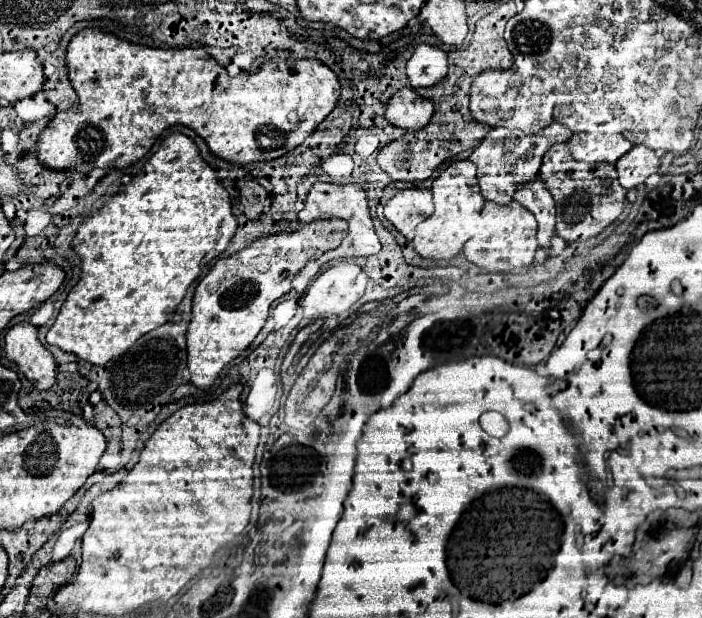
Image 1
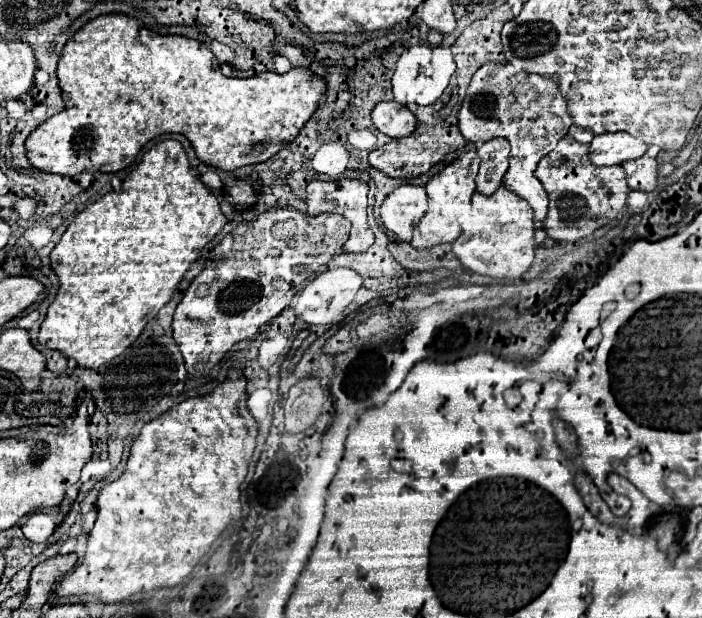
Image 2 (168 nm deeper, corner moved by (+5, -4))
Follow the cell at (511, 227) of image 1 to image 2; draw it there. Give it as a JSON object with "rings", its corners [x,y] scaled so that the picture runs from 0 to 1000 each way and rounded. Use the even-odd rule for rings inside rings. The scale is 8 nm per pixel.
{"rings":[[[721,303],[707,306],[701,316],[687,316],[675,312],[672,316],[672,348],[667,364],[658,371],[655,383],[644,393],[644,409],[655,419],[655,426],[684,445],[695,448],[724,448],[724,451],[738,451],[744,442],[752,439],[761,419],[761,341],[755,332],[741,322],[735,312],[726,312]]]}

